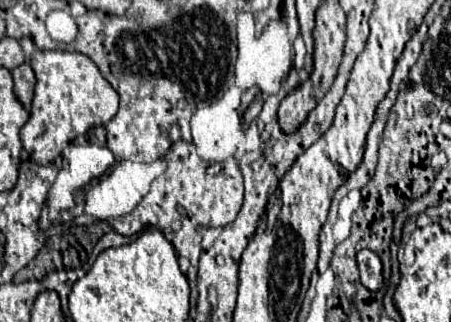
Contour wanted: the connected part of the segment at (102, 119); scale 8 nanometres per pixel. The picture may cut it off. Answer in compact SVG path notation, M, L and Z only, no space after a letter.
M40 51L28 59L36 75L32 109L26 125L20 129L20 139L30 159L48 165L60 157L66 143L86 133L92 127L106 125L118 111L118 93L102 77L100 69L78 51Z

